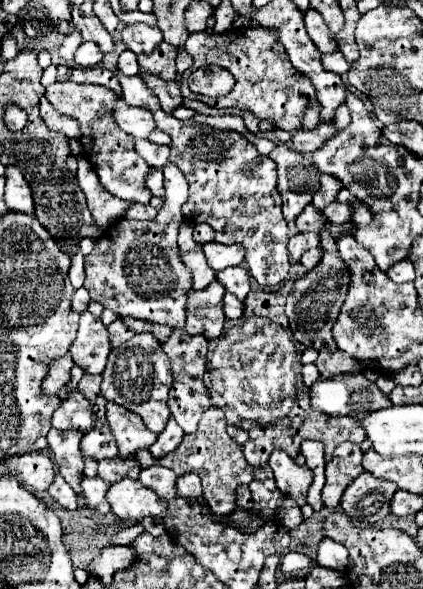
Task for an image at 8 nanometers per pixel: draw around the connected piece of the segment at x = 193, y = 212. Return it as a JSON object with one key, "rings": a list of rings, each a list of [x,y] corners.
{"rings":[[[116,70],[116,78],[120,80],[122,98],[126,100],[126,104],[148,108],[154,114],[156,126],[162,132],[170,134],[170,138],[172,138],[170,162],[176,164],[184,172],[184,176],[190,184],[190,196],[188,196],[186,204],[182,206],[186,220],[210,224],[216,232],[214,242],[242,244],[246,248],[246,266],[248,266],[252,278],[260,286],[274,288],[274,286],[282,284],[290,272],[290,258],[288,258],[288,226],[282,216],[280,194],[276,192],[276,164],[272,164],[272,160],[268,156],[262,156],[244,136],[240,136],[236,132],[224,132],[224,130],[204,126],[204,124],[184,122],[184,120],[174,118],[172,114],[166,114],[160,108],[160,102],[154,96],[154,92],[142,80],[142,76],[124,76]]]}

